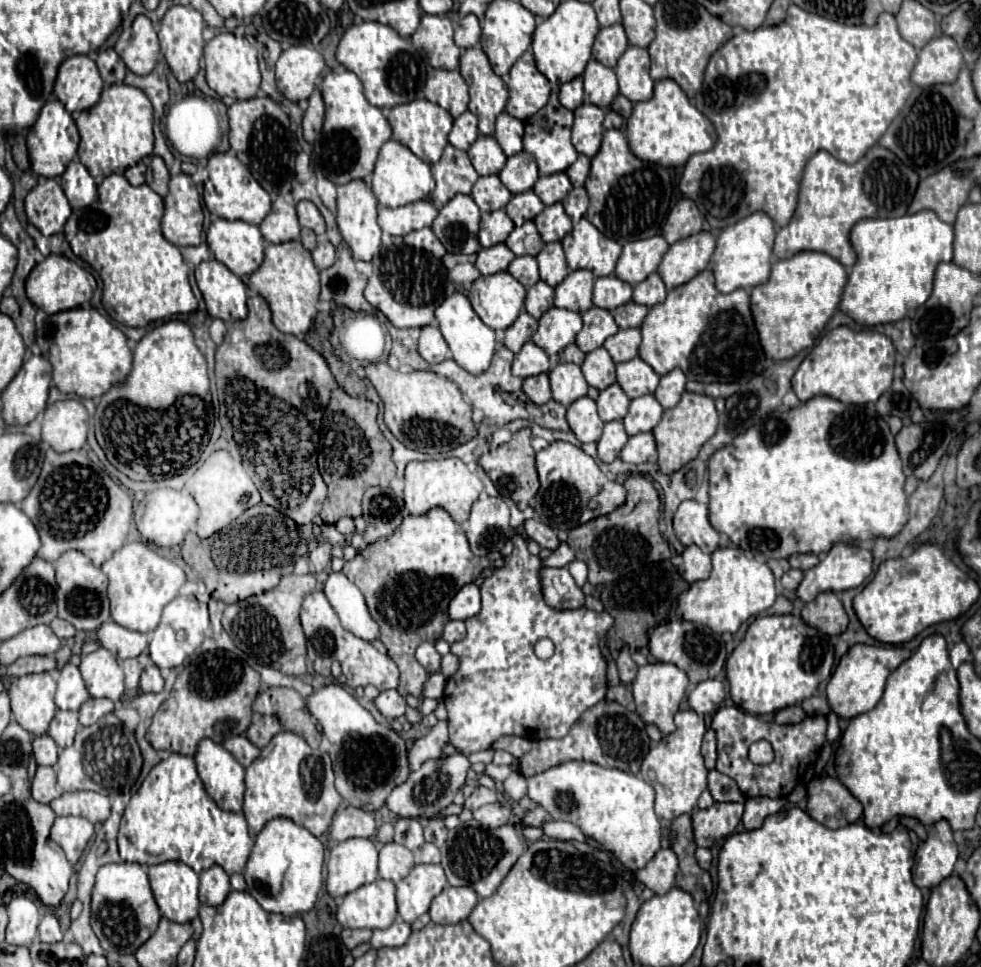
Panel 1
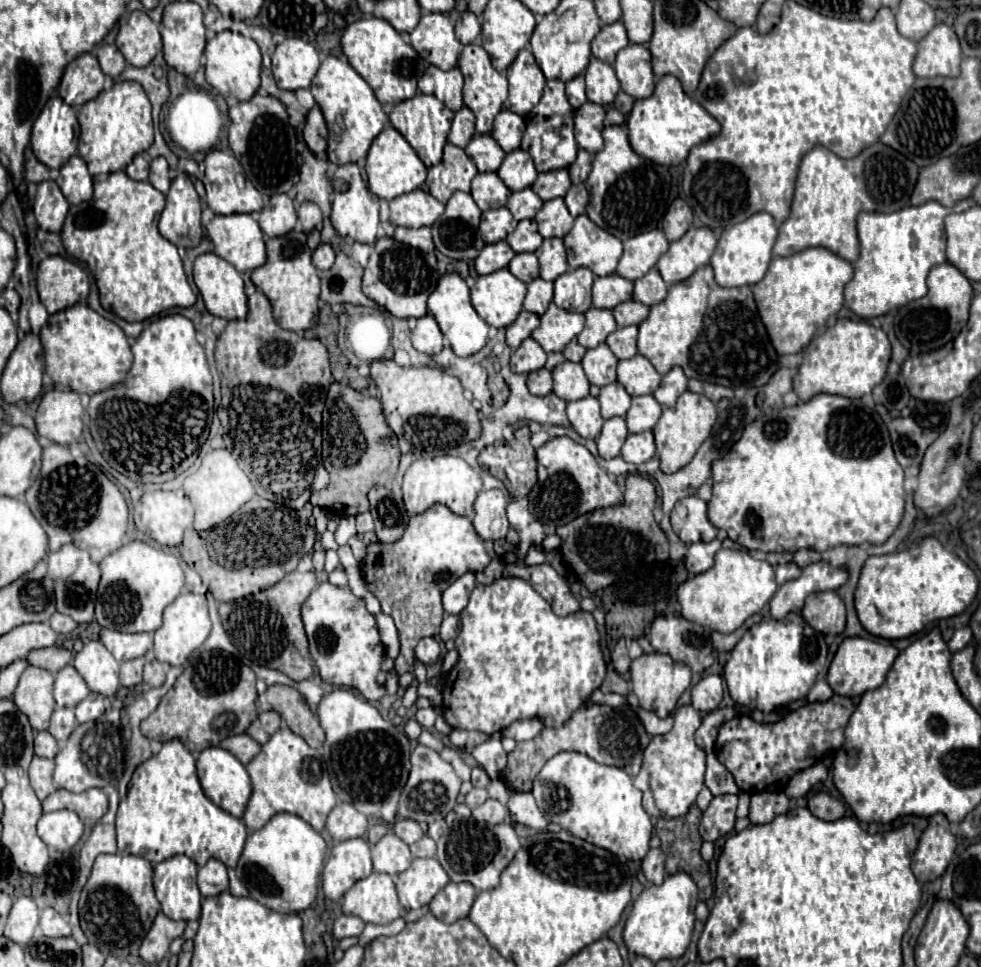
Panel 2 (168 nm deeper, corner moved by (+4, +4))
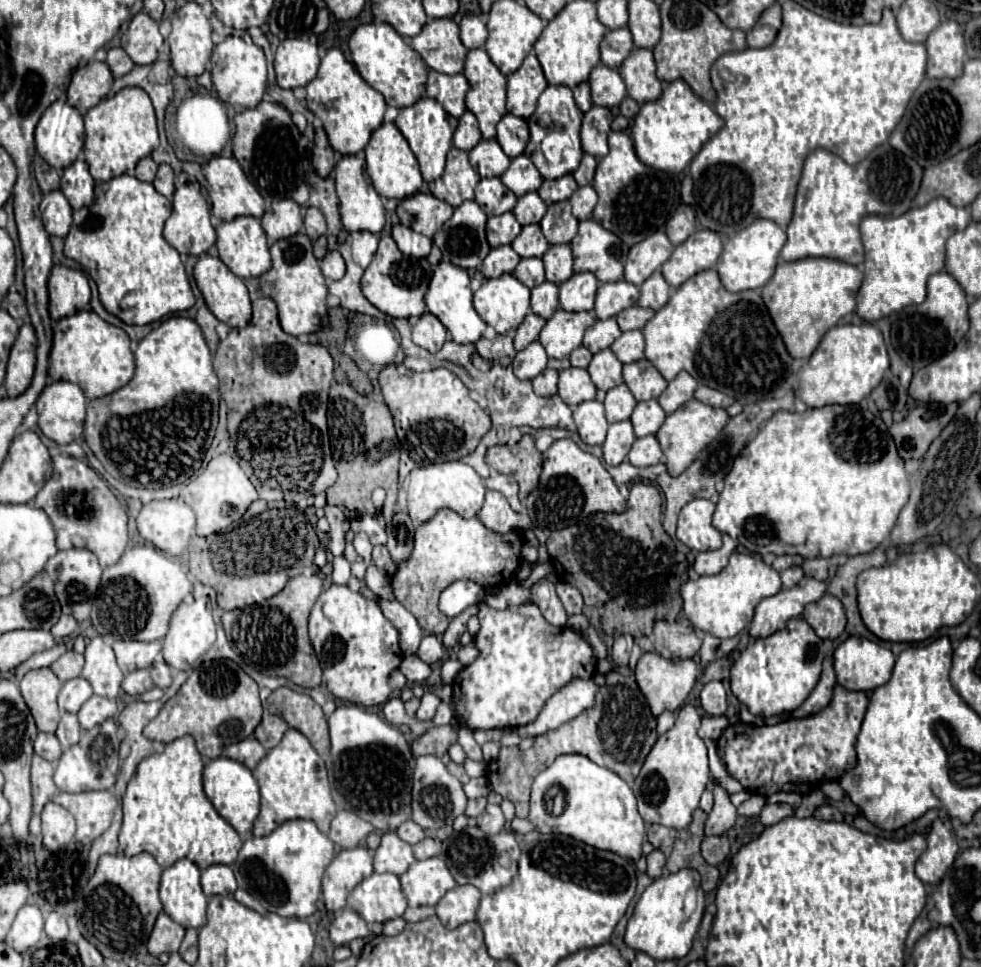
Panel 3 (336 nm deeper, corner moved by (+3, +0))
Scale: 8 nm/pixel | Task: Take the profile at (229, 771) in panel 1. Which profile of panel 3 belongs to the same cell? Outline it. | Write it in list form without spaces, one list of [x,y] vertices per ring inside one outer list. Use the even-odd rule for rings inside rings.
[[[223,755],[211,759],[203,769],[203,789],[209,801],[213,803],[213,807],[217,809],[217,813],[225,821],[229,821],[237,833],[245,833],[253,829],[253,821],[259,815],[259,785],[245,765]]]

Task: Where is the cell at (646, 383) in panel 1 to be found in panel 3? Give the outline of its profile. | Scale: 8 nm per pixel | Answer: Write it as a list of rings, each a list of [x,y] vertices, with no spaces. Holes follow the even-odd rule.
[[[647,359],[623,365],[623,381],[637,401],[657,399],[667,387],[663,375]]]

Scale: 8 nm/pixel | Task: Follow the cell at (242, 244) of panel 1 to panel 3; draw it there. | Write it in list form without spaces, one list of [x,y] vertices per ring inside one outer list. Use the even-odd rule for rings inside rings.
[[[235,217],[233,221],[223,221],[217,225],[217,249],[219,259],[241,279],[259,277],[271,267],[271,255],[265,239],[265,231],[261,227],[261,221],[255,217]]]

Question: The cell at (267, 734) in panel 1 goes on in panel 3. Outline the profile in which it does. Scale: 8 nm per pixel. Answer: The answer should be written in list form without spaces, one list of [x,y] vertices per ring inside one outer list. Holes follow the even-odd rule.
[[[265,713],[263,719],[261,719],[261,723],[255,729],[255,739],[269,751],[269,749],[273,749],[281,741],[283,733],[287,731],[287,727],[289,725],[279,715]]]

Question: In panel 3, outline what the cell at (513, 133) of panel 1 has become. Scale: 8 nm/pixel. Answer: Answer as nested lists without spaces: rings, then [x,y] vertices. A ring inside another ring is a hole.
[[[507,113],[497,123],[497,141],[507,157],[513,159],[513,157],[521,155],[529,141],[529,127],[527,127],[525,119]]]

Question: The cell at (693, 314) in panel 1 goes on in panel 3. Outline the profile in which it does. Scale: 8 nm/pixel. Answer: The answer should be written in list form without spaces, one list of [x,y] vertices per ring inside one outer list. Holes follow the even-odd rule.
[[[705,269],[693,275],[689,281],[685,281],[681,287],[675,289],[671,299],[665,307],[661,307],[653,319],[643,329],[645,337],[645,357],[657,365],[657,371],[671,381],[677,377],[679,371],[687,371],[699,385],[707,385],[711,389],[717,389],[735,401],[753,403],[759,399],[767,399],[775,395],[775,389],[779,389],[785,379],[791,375],[791,363],[789,357],[763,301],[761,301],[761,289],[749,289],[739,293],[729,293],[721,285],[715,269]]]

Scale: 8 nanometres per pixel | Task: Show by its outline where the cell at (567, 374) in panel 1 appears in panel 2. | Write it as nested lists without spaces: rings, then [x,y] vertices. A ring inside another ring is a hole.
[[[564,361],[552,371],[554,375],[554,393],[564,401],[578,401],[588,395],[590,383],[584,375],[580,363]]]

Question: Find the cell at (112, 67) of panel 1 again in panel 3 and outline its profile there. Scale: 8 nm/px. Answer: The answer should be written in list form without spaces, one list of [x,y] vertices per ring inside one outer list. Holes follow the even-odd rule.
[[[119,47],[107,51],[107,61],[105,63],[109,65],[109,69],[111,69],[115,79],[127,75],[131,71],[131,67],[133,67],[133,61],[129,59],[129,55],[123,49],[119,49]]]

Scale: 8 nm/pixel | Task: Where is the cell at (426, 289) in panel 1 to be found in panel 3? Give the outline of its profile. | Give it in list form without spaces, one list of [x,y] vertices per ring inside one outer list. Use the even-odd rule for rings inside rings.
[[[383,235],[371,265],[365,269],[365,275],[361,279],[361,291],[385,315],[391,315],[397,319],[421,317],[425,313],[425,293],[429,289],[431,277],[433,277],[433,269],[425,257],[415,259],[415,257],[403,255],[397,249],[397,243],[393,241],[393,237]]]

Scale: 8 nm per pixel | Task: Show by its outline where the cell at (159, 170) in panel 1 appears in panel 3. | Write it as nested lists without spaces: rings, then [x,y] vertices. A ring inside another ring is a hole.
[[[159,165],[157,177],[155,177],[155,181],[153,181],[153,187],[155,187],[161,195],[165,195],[167,199],[173,197],[173,191],[175,191],[175,187],[173,187],[173,169],[171,169],[169,165]]]

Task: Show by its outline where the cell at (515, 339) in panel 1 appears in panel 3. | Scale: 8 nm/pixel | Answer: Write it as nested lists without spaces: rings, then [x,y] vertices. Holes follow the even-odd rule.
[[[529,313],[529,315],[525,317],[525,321],[523,321],[523,323],[517,327],[517,331],[515,331],[515,339],[513,339],[515,349],[521,351],[521,349],[525,349],[529,343],[533,343],[533,341],[539,337],[543,325],[545,325],[545,319],[543,319],[543,317],[537,317],[535,313]]]

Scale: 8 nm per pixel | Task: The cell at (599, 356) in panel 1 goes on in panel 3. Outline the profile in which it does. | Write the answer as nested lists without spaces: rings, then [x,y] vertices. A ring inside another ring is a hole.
[[[603,349],[603,351],[593,355],[587,371],[589,371],[591,381],[595,383],[597,389],[609,391],[609,389],[613,389],[613,387],[623,383],[621,367],[623,367],[623,363],[613,355],[613,351],[611,349]]]

